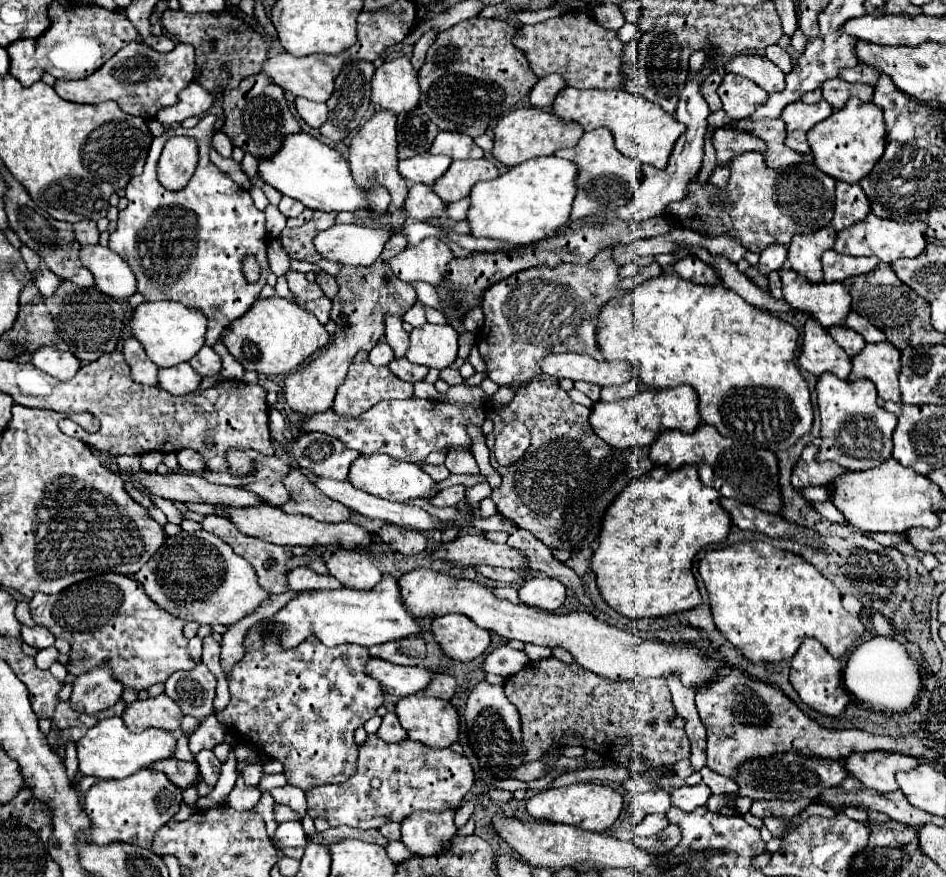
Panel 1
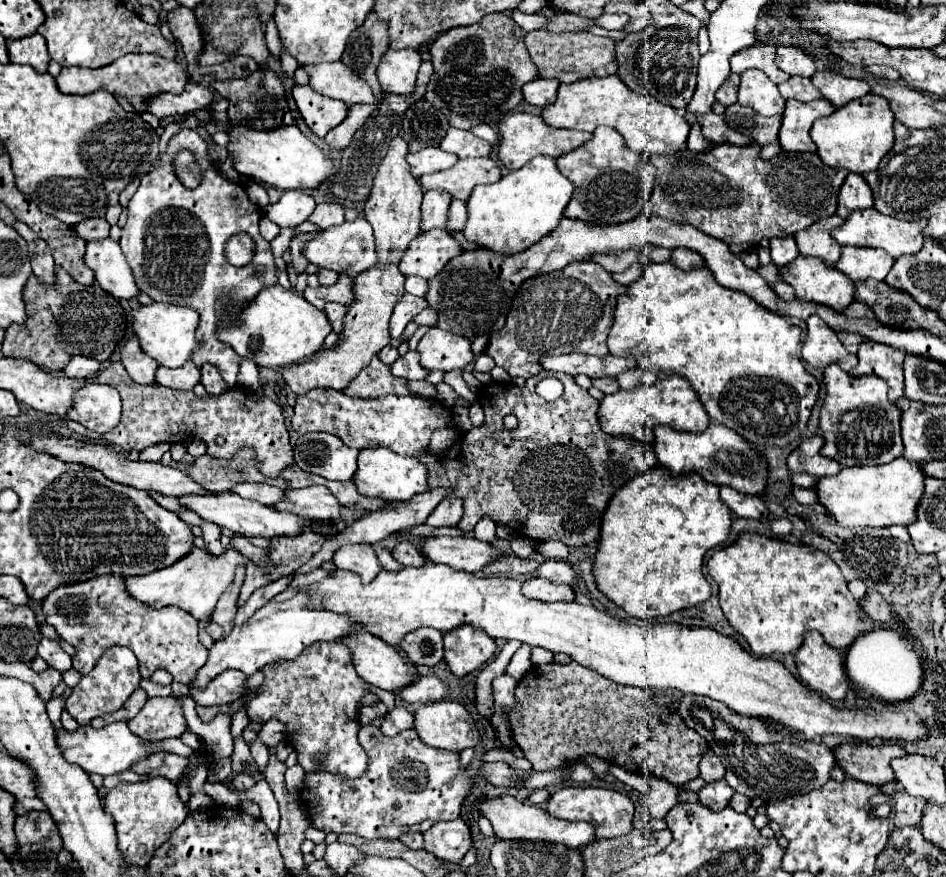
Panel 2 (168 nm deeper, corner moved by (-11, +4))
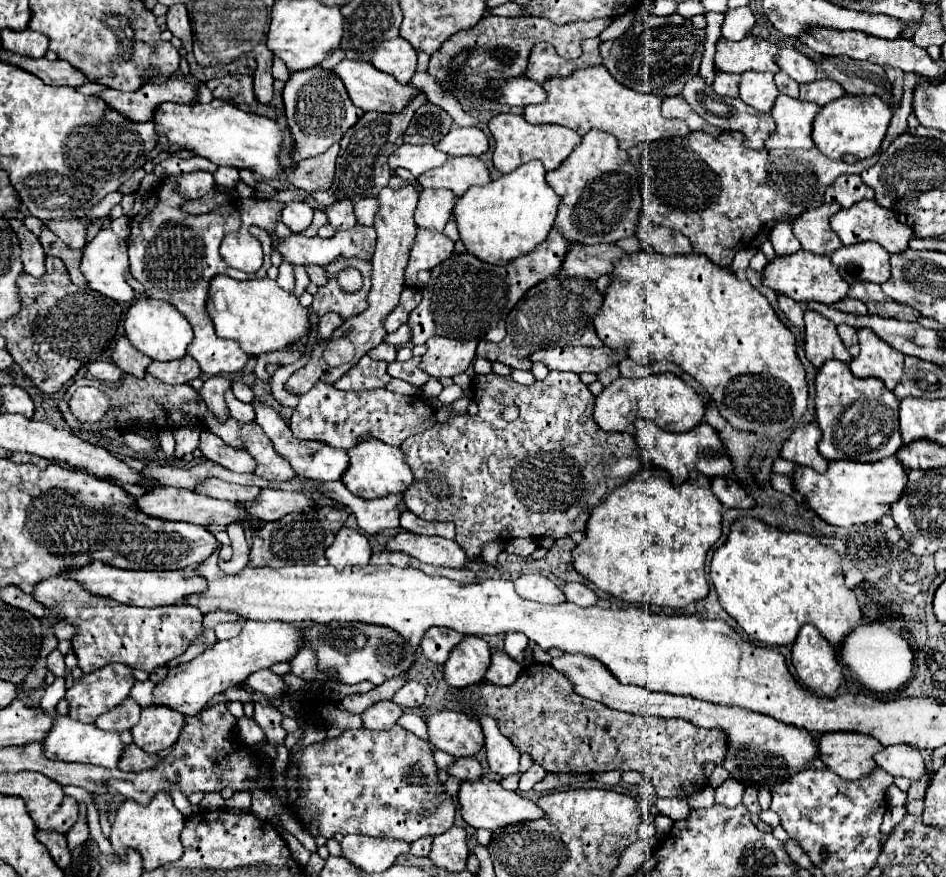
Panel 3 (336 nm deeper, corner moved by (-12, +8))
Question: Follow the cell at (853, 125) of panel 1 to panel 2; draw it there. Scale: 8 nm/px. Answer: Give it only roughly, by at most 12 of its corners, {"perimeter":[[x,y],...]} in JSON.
{"perimeter":[[863,95],[811,127],[829,167],[867,173],[893,147],[891,107]]}

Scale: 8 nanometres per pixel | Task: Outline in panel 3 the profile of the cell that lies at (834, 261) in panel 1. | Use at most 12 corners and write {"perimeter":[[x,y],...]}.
{"perimeter":[[878,243],[830,255],[846,283],[884,283],[890,253]]}

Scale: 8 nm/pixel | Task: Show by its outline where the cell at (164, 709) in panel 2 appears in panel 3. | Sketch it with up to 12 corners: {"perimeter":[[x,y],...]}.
{"perimeter":[[144,707],[132,741],[160,753],[178,741],[184,715]]}

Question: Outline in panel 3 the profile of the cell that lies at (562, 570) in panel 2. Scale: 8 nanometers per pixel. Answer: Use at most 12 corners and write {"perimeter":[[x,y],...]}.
{"perimeter":[[566,583],[568,601],[580,607],[598,603],[598,595],[582,583]]}

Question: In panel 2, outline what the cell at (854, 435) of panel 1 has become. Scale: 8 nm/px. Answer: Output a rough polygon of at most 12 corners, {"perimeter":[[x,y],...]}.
{"perimeter":[[825,369],[821,455],[903,455],[901,411],[877,375]]}

